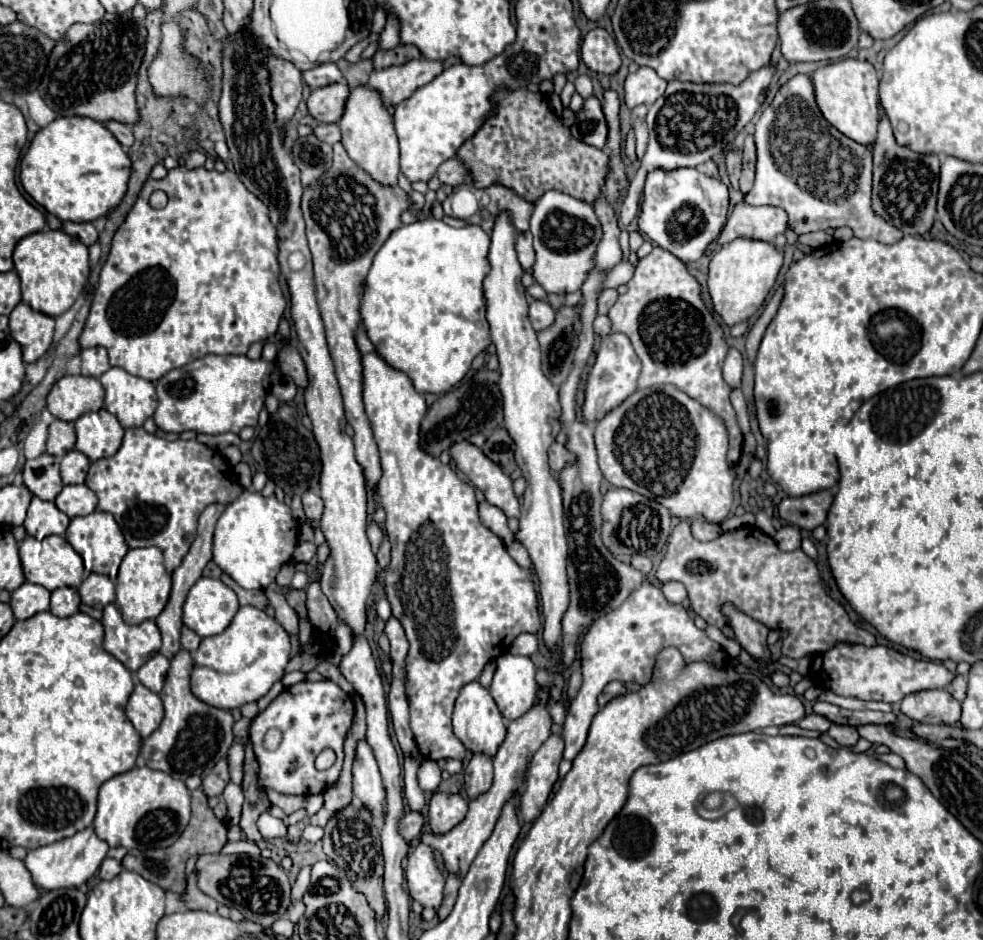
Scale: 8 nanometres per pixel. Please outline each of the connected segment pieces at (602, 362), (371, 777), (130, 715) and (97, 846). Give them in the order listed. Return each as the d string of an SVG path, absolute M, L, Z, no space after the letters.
M614 332L610 336L602 338L600 350L596 354L596 362L590 370L588 384L586 384L586 398L584 398L584 406L582 406L584 420L596 422L596 420L600 420L600 416L604 416L612 408L620 406L636 390L638 374L640 374L640 358L636 356L628 336Z
M358 740L356 756L352 764L352 778L354 778L354 794L372 812L374 820L382 820L386 790L376 758L366 740Z
M136 684L126 704L126 718L134 724L142 738L148 738L164 718L160 696L150 692L144 684Z
M92 826L84 828L82 832L76 832L70 838L62 838L56 840L52 844L28 850L24 864L28 868L28 872L32 874L32 880L38 888L42 890L58 890L58 888L78 888L82 886L90 876L96 874L96 870L100 868L102 860L106 858L108 852L108 844L104 844L104 840L100 840L94 832Z

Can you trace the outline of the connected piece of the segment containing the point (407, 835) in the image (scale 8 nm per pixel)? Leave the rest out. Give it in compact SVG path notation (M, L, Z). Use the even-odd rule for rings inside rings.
M406 810L402 820L400 820L400 834L404 836L406 842L412 842L414 838L420 836L422 832L422 826L424 826L424 820L422 820L422 814L420 812L412 812L412 810Z

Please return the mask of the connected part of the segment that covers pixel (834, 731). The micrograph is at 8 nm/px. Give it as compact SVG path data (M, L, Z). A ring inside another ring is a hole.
M832 724L830 726L830 730L828 730L828 734L840 744L840 746L846 746L846 748L852 748L856 742L858 742L858 732L856 732L856 728L852 728L852 726L838 726L838 724Z

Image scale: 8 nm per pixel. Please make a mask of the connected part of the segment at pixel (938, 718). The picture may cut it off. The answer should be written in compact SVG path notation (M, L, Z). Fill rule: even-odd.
M920 690L900 702L900 710L922 724L954 724L960 720L960 702L948 690Z

